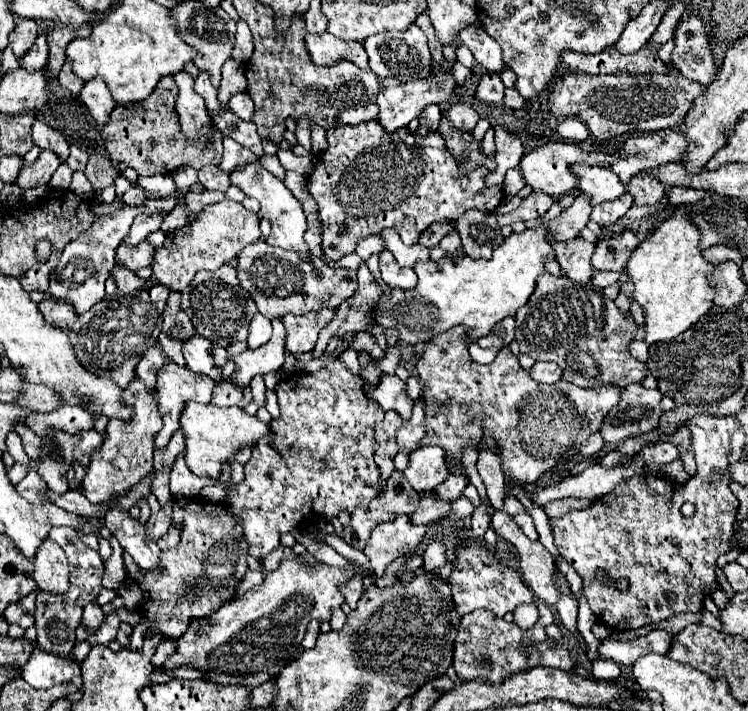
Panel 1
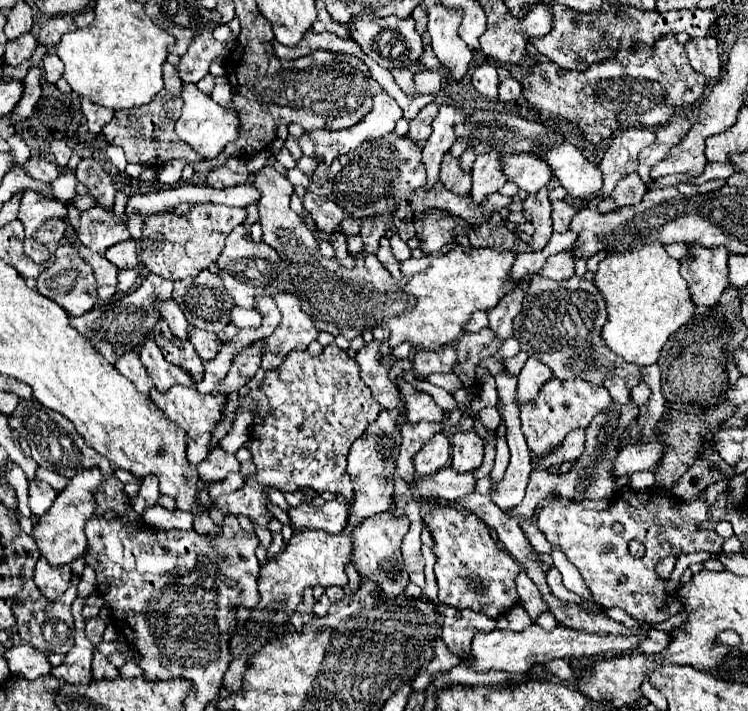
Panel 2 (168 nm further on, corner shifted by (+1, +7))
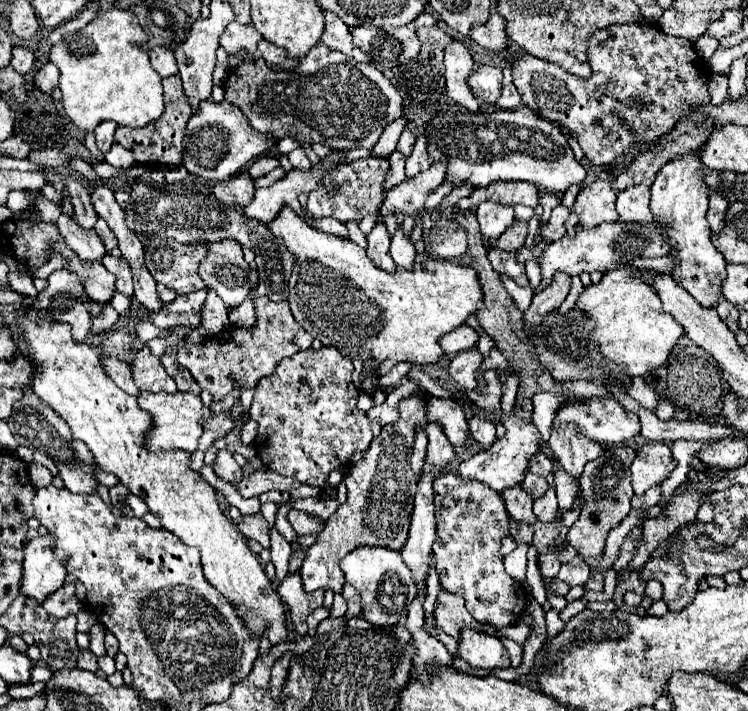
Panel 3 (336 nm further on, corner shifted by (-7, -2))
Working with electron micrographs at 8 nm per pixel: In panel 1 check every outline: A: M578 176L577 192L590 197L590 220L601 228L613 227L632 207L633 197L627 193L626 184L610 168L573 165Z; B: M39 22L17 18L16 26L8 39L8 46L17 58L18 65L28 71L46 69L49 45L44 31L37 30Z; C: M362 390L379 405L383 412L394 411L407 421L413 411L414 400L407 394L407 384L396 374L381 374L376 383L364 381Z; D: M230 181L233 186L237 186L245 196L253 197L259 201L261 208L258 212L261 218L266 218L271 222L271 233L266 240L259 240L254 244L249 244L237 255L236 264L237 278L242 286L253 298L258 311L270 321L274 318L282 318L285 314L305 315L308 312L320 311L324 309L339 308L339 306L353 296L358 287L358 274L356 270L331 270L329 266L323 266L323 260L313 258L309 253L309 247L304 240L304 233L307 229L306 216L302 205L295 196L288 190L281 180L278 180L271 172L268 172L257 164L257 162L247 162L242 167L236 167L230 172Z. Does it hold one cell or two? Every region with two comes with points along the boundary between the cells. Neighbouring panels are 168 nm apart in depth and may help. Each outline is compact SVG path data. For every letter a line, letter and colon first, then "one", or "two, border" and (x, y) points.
A: two, border (626, 193), (609, 200), (592, 207)
B: two, border (39, 31), (34, 42), (19, 61)
C: one
D: two, border (265, 241), (283, 249), (296, 249), (304, 256), (309, 254)

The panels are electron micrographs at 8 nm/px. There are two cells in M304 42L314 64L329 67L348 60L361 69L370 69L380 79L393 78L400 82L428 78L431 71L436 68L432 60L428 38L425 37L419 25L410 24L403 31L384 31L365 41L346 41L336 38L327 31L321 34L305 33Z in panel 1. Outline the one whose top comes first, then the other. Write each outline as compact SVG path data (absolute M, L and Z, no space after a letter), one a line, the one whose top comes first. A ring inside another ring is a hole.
M410 24L403 31L384 31L362 41L368 56L370 70L380 79L393 78L400 82L428 78L436 68L432 60L428 38L419 25Z
M327 31L321 34L305 33L304 42L314 64L329 67L348 60L361 69L370 69L368 56L362 41L346 41Z

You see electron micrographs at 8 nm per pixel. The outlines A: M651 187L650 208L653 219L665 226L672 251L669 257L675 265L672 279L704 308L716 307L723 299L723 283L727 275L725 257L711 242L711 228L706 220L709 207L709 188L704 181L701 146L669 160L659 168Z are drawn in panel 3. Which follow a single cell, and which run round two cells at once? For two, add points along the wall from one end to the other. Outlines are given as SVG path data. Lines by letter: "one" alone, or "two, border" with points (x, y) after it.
A: one

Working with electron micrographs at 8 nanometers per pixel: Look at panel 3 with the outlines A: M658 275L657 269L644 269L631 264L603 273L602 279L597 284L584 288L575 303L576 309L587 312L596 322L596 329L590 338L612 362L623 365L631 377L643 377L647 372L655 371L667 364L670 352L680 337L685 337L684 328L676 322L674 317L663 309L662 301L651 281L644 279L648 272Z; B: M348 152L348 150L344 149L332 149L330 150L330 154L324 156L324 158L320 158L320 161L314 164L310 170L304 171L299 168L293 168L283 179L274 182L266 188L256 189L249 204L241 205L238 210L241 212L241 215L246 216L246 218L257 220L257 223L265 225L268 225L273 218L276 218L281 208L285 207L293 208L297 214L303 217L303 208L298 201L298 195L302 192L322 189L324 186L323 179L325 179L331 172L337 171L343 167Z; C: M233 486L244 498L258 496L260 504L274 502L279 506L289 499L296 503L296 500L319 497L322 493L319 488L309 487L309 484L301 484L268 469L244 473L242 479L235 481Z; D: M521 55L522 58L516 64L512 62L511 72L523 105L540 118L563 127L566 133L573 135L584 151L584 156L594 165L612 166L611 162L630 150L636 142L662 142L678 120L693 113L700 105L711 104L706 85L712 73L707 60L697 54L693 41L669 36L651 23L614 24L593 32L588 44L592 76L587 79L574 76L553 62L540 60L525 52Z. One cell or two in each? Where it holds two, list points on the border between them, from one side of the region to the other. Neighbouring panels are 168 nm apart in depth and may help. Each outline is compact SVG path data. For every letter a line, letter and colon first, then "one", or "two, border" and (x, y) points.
A: one
B: one
C: two, border (258, 496), (263, 491), (277, 489), (285, 491), (290, 498)
D: one

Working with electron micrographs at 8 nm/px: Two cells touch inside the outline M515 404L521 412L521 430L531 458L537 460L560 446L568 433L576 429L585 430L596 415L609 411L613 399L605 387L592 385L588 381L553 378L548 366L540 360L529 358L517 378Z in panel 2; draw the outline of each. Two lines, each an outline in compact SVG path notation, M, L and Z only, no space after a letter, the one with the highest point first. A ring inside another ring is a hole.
M527 359L517 378L515 397L517 408L521 409L525 404L532 402L538 396L541 387L551 378L553 378L553 373L548 366L540 360Z
M551 378L541 387L538 396L520 409L521 430L525 435L532 460L551 453L560 446L568 433L585 430L596 415L610 410L613 399L605 387L599 387L588 381L560 380Z

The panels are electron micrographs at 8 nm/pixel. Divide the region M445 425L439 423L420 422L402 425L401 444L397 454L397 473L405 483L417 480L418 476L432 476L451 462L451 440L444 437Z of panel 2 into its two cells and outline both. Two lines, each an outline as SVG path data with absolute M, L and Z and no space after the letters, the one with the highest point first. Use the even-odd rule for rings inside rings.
M420 422L402 425L401 444L397 454L397 473L405 483L417 480L416 468L413 468L413 459L424 443L436 433L445 431L445 425L439 423Z
M444 432L436 433L415 454L413 468L416 468L417 476L432 476L450 464L451 440L445 435Z

